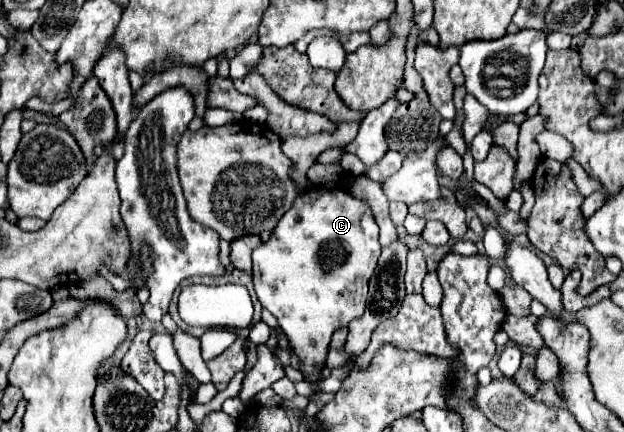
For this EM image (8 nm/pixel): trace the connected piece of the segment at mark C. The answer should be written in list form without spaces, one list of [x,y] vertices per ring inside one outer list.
[[[331,182],[331,184],[323,184],[323,186],[313,186],[309,188],[307,192],[303,192],[295,204],[283,214],[283,218],[279,220],[277,228],[273,230],[271,234],[271,240],[269,242],[263,242],[259,248],[253,250],[253,284],[255,284],[255,292],[257,292],[257,298],[259,302],[275,316],[278,325],[283,328],[283,332],[287,334],[287,340],[289,340],[289,346],[293,348],[293,352],[297,354],[299,358],[299,364],[301,364],[301,372],[305,376],[305,380],[309,382],[317,382],[319,380],[319,372],[323,370],[323,360],[325,360],[325,354],[327,354],[327,348],[329,348],[329,342],[331,342],[331,334],[337,330],[337,328],[345,328],[353,318],[361,316],[363,310],[365,310],[365,304],[367,304],[367,284],[369,284],[369,278],[377,266],[377,258],[381,254],[381,244],[379,244],[379,228],[375,224],[375,218],[369,210],[367,204],[363,204],[361,200],[355,200],[351,198],[349,194],[345,194],[339,184]]]

